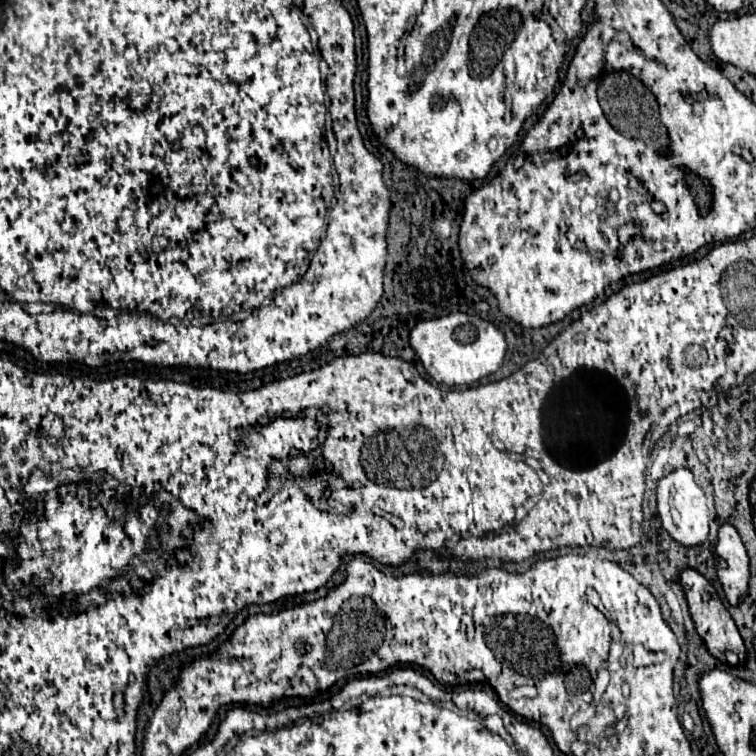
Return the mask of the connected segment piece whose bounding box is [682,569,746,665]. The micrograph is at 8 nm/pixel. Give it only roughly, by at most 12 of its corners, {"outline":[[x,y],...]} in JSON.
{"outline":[[682,571],[696,631],[726,663],[746,645],[716,589],[698,571]]}

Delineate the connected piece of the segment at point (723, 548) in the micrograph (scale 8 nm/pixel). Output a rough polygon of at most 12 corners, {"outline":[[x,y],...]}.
{"outline":[[724,523],[714,547],[730,605],[750,587],[750,561],[738,531]]}

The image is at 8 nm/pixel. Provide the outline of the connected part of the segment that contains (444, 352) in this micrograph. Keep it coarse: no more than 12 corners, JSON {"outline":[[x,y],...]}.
{"outline":[[468,313],[420,321],[410,345],[444,385],[504,363],[504,333]]}

